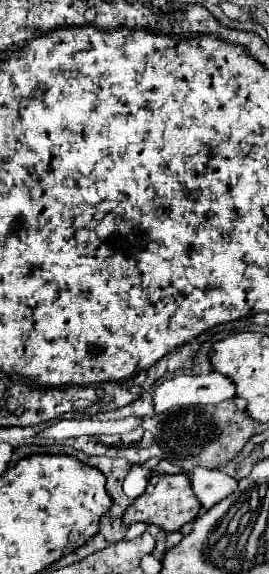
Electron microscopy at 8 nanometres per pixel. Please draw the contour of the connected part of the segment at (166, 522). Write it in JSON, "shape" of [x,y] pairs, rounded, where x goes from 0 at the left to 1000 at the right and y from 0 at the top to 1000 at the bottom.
{"shape":[[[565,826],[543,854],[528,864],[513,864],[476,889],[461,892],[461,913],[506,913],[506,909],[535,909],[535,913],[580,913],[587,920],[617,923],[617,927],[647,927],[647,923],[677,923],[677,916],[706,913],[743,892],[743,875],[736,868],[714,861],[706,850],[706,833],[691,826]]]}

